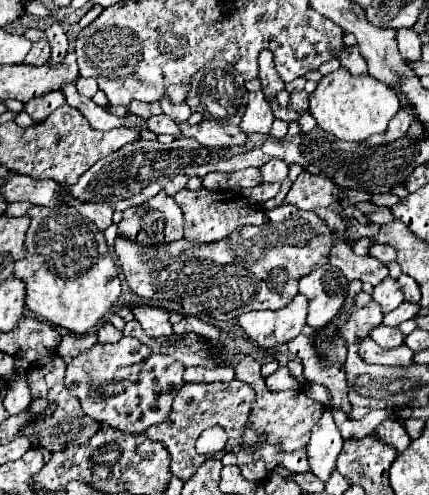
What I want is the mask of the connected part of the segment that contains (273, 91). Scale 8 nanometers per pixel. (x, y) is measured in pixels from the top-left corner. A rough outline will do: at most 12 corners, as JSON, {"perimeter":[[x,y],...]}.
{"perimeter":[[272,51],[260,53],[260,83],[266,101],[276,99],[284,81],[274,71]]}

